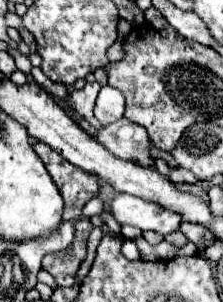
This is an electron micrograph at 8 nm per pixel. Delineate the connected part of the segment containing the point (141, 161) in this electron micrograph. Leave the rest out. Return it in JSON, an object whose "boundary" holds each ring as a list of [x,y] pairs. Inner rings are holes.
{"boundary":[[[120,119],[98,131],[98,141],[120,159],[134,161],[140,167],[154,167],[154,159],[148,147],[148,133],[144,127]]]}

